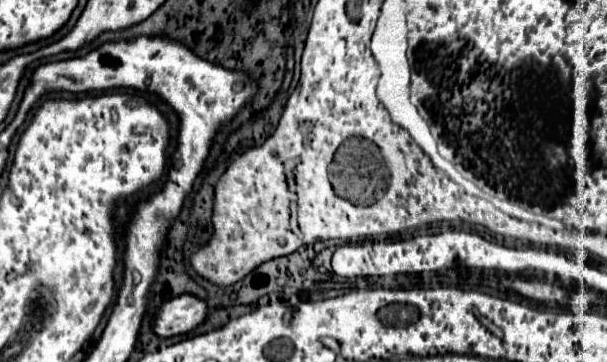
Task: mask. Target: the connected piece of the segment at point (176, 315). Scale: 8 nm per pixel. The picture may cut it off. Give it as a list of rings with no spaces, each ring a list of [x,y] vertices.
[[[183,294],[163,302],[157,312],[151,330],[159,338],[171,338],[187,334],[197,328],[207,316],[207,304],[191,294]]]

